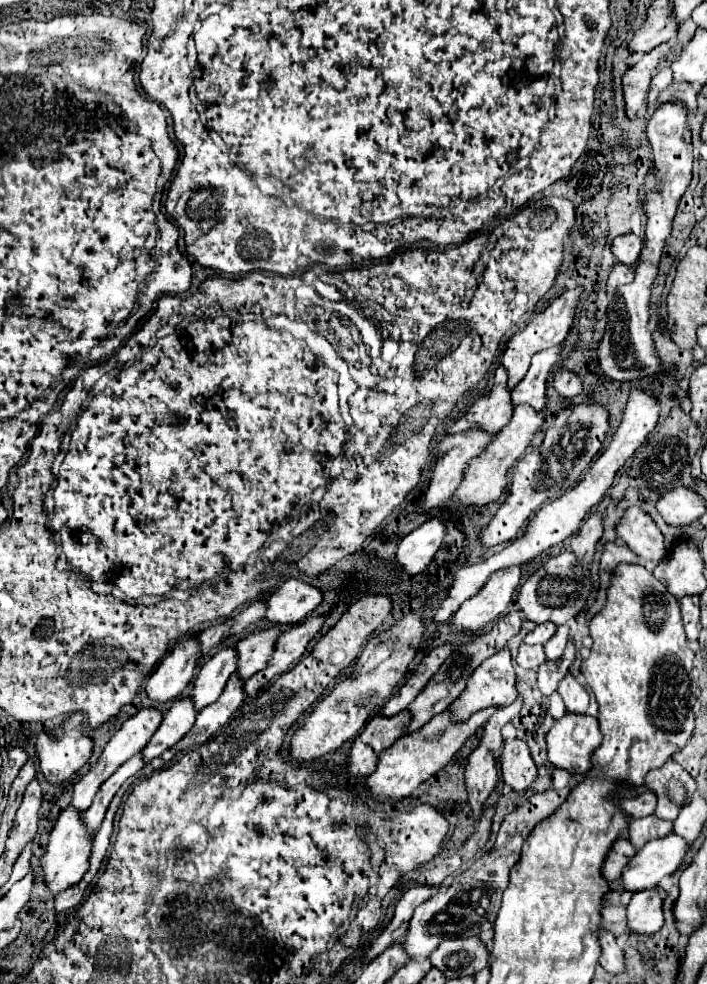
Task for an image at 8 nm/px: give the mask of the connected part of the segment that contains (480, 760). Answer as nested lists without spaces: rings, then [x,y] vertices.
[[[516,698],[510,706],[506,708],[500,708],[484,726],[484,734],[482,734],[482,740],[480,740],[480,746],[470,754],[468,758],[468,764],[466,764],[466,788],[468,788],[468,802],[472,806],[472,812],[474,812],[474,824],[478,824],[480,820],[480,814],[484,810],[484,804],[488,800],[488,796],[494,792],[496,788],[496,782],[498,782],[498,768],[496,768],[496,760],[498,760],[498,754],[502,750],[502,744],[504,744],[504,738],[500,734],[502,726],[506,722],[510,722],[522,708],[522,698]]]

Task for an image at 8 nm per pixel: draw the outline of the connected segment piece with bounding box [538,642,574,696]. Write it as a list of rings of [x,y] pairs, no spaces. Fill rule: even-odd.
[[[570,642],[570,646],[566,648],[566,652],[558,662],[544,662],[538,668],[538,688],[542,690],[544,696],[552,696],[556,692],[558,682],[568,674],[572,662],[574,662],[574,644]]]

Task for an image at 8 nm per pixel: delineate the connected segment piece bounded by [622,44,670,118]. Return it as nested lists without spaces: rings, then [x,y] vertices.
[[[660,44],[652,52],[644,54],[622,78],[624,86],[624,100],[626,100],[626,114],[634,118],[638,110],[648,108],[648,88],[652,82],[652,70],[658,66],[660,58],[666,56],[670,50],[668,44]]]

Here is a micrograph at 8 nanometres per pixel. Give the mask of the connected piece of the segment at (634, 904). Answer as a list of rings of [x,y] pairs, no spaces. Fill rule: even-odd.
[[[660,888],[634,892],[634,896],[626,908],[628,910],[628,928],[638,934],[658,932],[664,924],[664,918],[662,918],[664,898],[666,898],[666,892]]]

